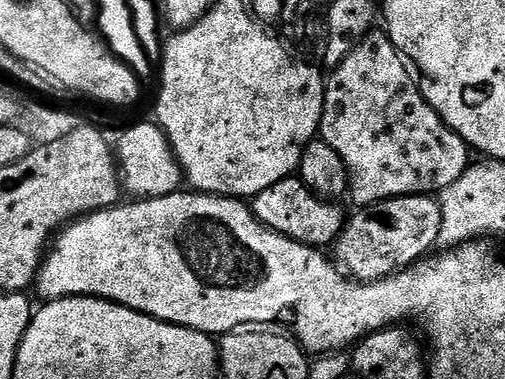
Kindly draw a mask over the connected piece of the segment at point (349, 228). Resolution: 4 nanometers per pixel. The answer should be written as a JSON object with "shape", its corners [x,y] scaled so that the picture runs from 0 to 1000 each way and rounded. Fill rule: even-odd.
{"shape":[[[788,517],[776,528],[754,528],[747,538],[729,538],[725,544],[713,546],[711,559],[703,573],[689,578],[679,594],[679,615],[671,620],[669,633],[663,636],[659,646],[659,662],[663,662],[663,675],[659,673],[659,686],[665,699],[685,726],[693,728],[697,739],[705,744],[733,744],[737,739],[760,739],[764,728],[776,728],[788,718],[798,718],[814,697],[822,697],[828,686],[840,683],[859,657],[865,646],[865,617],[873,617],[873,544],[869,541],[867,525],[855,522],[853,517]]]}

